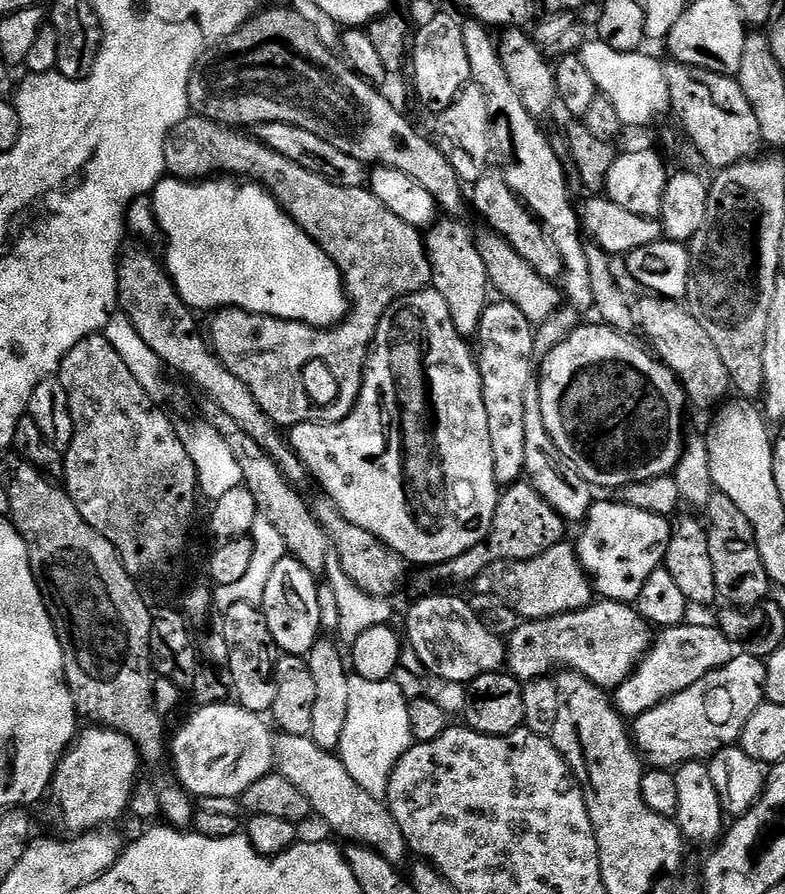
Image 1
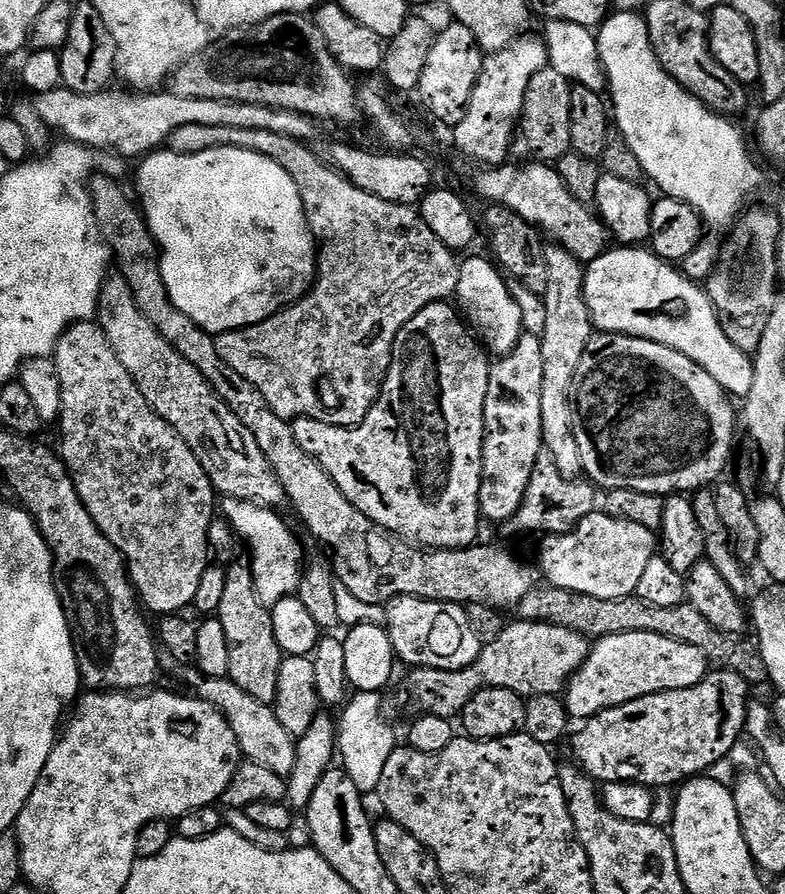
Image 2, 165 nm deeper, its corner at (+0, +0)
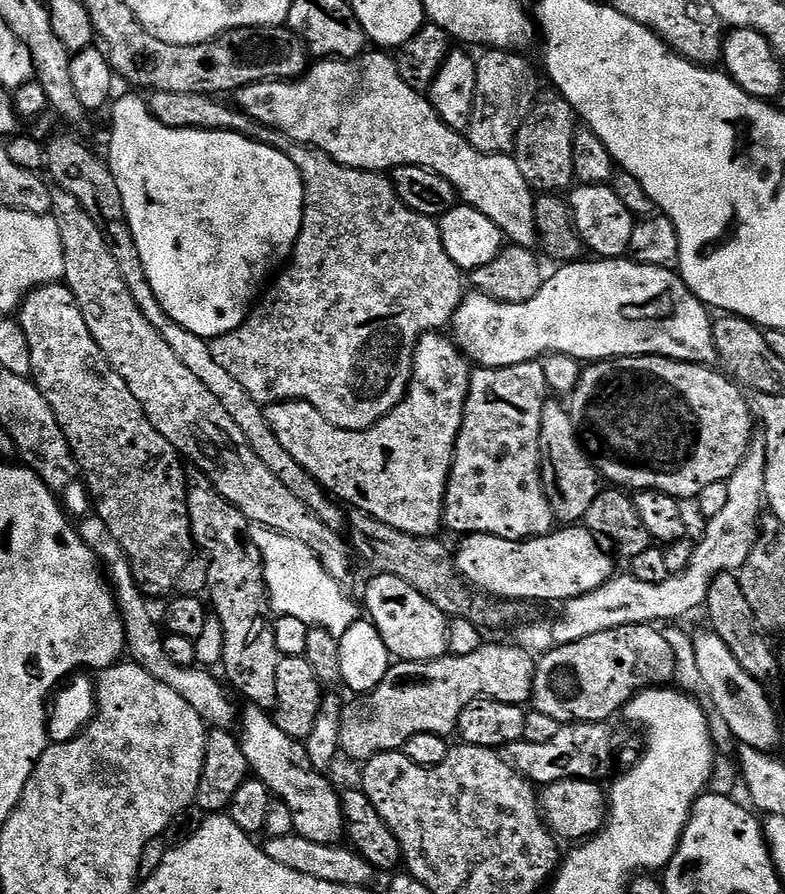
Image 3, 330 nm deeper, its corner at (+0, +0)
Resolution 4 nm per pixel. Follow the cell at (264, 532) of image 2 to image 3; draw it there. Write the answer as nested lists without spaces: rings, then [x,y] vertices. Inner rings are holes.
[[[276,532],[267,536],[268,542],[261,541],[259,548],[273,615],[297,618],[308,627],[326,630],[331,636],[344,636],[346,630],[361,617],[359,603],[347,600],[344,596],[345,589],[326,574],[320,560],[304,543]]]

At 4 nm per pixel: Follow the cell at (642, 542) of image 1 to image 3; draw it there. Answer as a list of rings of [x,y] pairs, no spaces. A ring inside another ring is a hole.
[[[564,526],[549,536],[519,542],[477,532],[461,540],[454,552],[460,579],[497,600],[567,602],[598,590],[614,575],[609,549],[583,526]]]

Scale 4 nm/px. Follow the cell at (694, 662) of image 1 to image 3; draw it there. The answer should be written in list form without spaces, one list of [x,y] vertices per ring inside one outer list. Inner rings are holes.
[[[627,624],[626,626],[618,626],[614,630],[606,630],[598,634],[590,634],[590,638],[582,638],[578,642],[570,642],[562,644],[550,651],[543,653],[539,657],[536,665],[536,677],[532,683],[532,699],[531,707],[538,712],[550,714],[550,718],[554,718],[561,726],[566,724],[598,724],[601,722],[611,721],[612,715],[619,713],[625,704],[629,704],[635,698],[636,693],[644,691],[646,688],[662,688],[671,685],[672,679],[676,676],[676,652],[672,649],[672,644],[659,632],[659,627],[650,624]]]

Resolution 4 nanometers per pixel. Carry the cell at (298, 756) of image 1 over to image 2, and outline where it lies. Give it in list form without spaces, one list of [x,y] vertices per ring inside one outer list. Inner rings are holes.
[[[195,666],[185,668],[188,669],[184,672],[184,680],[190,687],[196,688],[195,695],[217,708],[228,719],[228,725],[230,730],[234,730],[234,738],[238,742],[243,759],[258,766],[266,766],[266,770],[274,770],[274,774],[288,777],[296,757],[294,738],[286,734],[286,730],[282,730],[275,707],[250,698],[250,694],[246,694],[246,690],[239,688],[233,680],[218,677],[202,678],[201,672]]]

